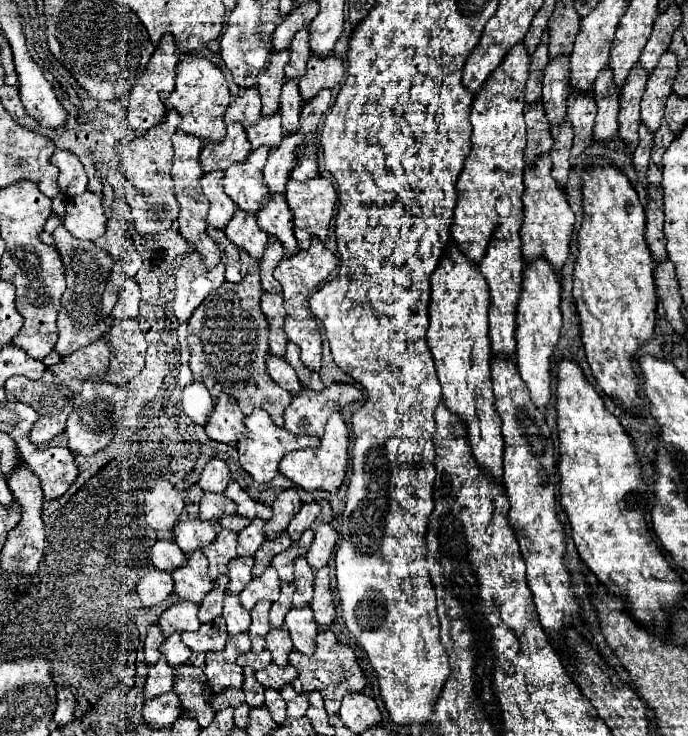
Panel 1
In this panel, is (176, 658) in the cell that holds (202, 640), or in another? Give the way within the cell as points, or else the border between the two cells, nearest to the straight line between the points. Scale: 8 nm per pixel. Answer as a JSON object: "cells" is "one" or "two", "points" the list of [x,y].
{"cells":"two","points":[[181,633],[182,642],[184,642],[184,644],[188,646],[188,648],[192,651]]}

